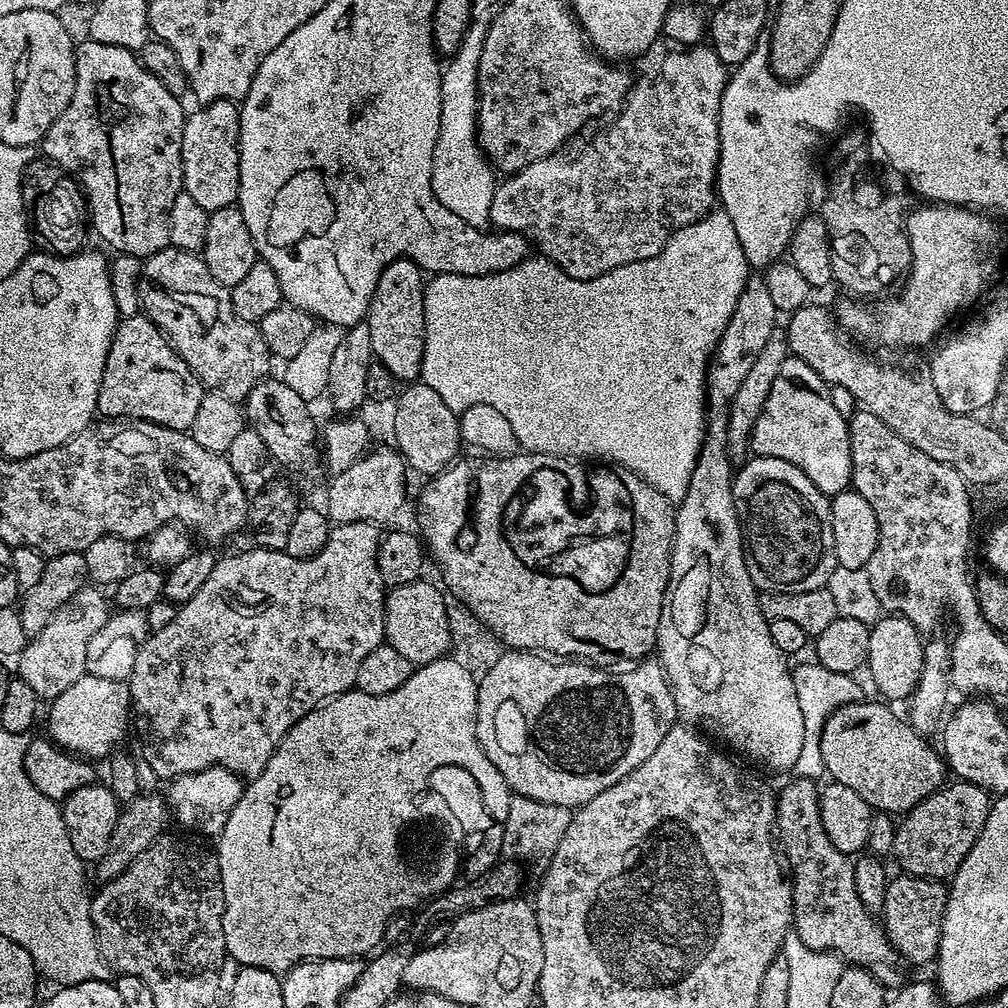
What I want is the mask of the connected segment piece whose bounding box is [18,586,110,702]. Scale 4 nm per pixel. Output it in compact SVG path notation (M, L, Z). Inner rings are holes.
M85 586L50 618L46 630L42 634L31 637L28 645L20 651L18 663L20 663L19 679L31 686L34 694L38 694L41 701L51 702L58 698L64 690L73 686L86 675L86 649L90 646L90 638L106 626L110 615L110 600L103 596L101 589L96 586Z

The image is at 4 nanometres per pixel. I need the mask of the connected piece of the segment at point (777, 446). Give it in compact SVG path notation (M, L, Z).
M795 358L782 362L782 370L778 370L778 378L774 378L774 386L770 386L770 398L766 398L766 406L756 419L750 448L755 455L763 456L766 452L772 452L770 458L782 458L782 462L798 466L798 470L802 470L802 474L806 474L806 478L810 478L810 482L818 486L823 496L831 498L839 492L849 491L852 482L852 463L846 416L836 409L834 401L827 400L822 393L812 389L824 387L824 379L814 374L814 370L806 366L806 362Z

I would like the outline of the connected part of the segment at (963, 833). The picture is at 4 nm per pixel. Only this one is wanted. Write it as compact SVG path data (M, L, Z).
M964 781L947 783L918 806L905 813L895 827L893 857L898 857L899 868L905 875L926 877L930 880L949 879L974 846L985 826L991 808L989 793Z

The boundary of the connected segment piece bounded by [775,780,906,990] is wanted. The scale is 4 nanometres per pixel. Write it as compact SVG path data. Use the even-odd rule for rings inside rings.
M792 780L778 792L775 831L790 873L794 934L817 954L835 954L849 965L864 968L885 990L900 988L906 980L905 965L883 927L863 909L854 886L853 861L830 842L822 826L818 784Z

